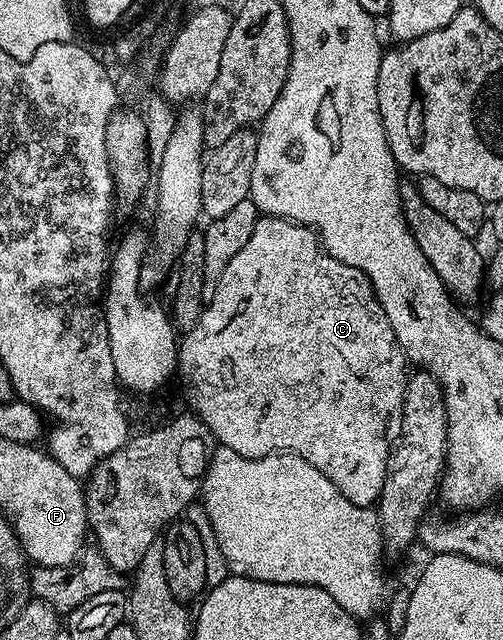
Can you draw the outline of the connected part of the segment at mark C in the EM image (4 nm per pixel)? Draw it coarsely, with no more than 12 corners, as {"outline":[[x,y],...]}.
{"outline":[[257,217],[178,346],[243,458],[379,503],[409,371],[368,277]]}

